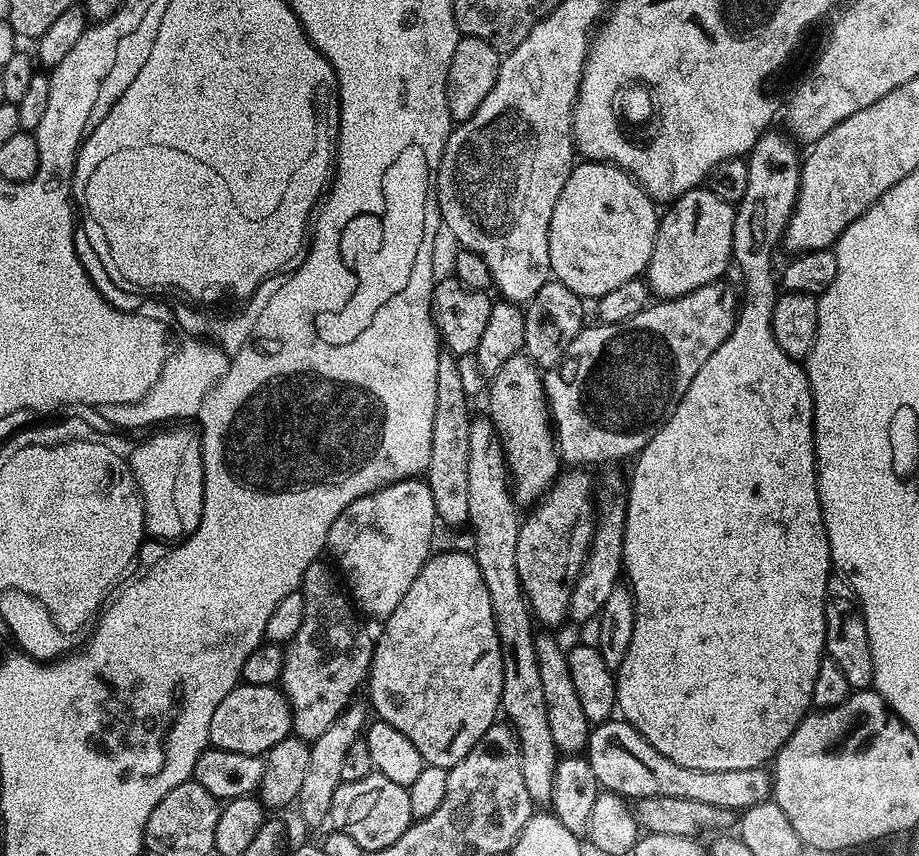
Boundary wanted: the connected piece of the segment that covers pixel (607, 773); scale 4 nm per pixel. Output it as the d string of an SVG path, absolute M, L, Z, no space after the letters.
M623 718L605 720L603 724L595 725L589 731L586 758L594 770L594 778L600 783L603 791L615 792L632 802L651 796L690 798L690 802L706 802L706 806L729 808L734 814L740 814L746 808L765 803L772 796L772 778L767 767L761 766L750 770L690 770L686 766L678 766L678 762L670 762L666 754L654 750L648 739Z

